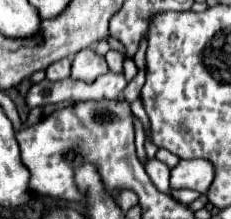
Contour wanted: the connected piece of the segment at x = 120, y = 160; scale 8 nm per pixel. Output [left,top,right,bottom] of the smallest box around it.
[17,101,150,201]

